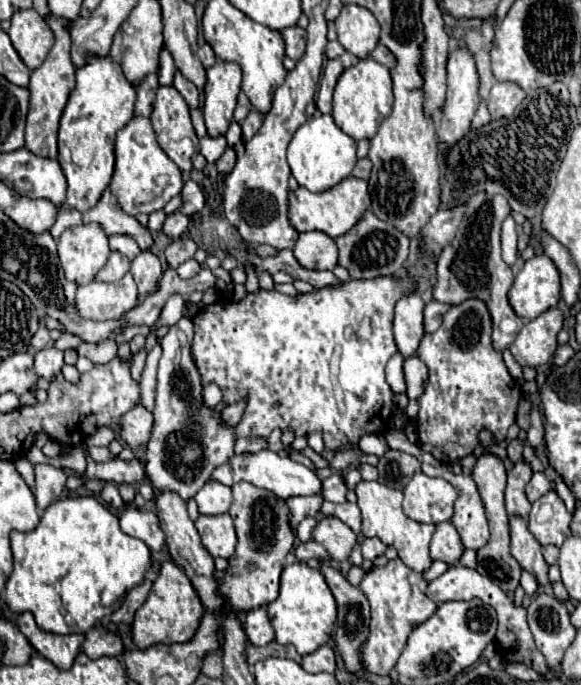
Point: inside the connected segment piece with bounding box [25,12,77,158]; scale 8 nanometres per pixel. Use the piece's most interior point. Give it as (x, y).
(51, 84)

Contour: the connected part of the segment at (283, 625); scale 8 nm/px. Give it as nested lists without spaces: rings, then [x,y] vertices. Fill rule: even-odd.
[[[295,562],[283,568],[279,596],[269,604],[267,612],[275,630],[275,640],[279,644],[293,644],[301,656],[313,654],[319,646],[331,640],[331,632],[337,618],[335,598],[325,578],[319,570],[309,568],[305,562]]]

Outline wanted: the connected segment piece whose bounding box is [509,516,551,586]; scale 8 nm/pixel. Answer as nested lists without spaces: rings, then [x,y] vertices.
[[[515,516],[509,520],[509,524],[511,524],[511,554],[513,554],[513,558],[521,564],[523,570],[533,574],[541,586],[549,586],[551,584],[547,578],[549,564],[543,560],[539,542],[527,530],[525,518]]]

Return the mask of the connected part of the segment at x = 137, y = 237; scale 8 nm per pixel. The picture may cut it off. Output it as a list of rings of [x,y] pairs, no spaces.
[[[105,190],[99,204],[87,212],[83,212],[83,222],[97,222],[105,228],[107,236],[113,236],[113,234],[127,234],[131,236],[141,250],[149,250],[153,246],[153,236],[149,232],[147,226],[141,226],[137,222],[135,216],[127,214],[121,210],[121,206],[117,204],[115,196]]]

